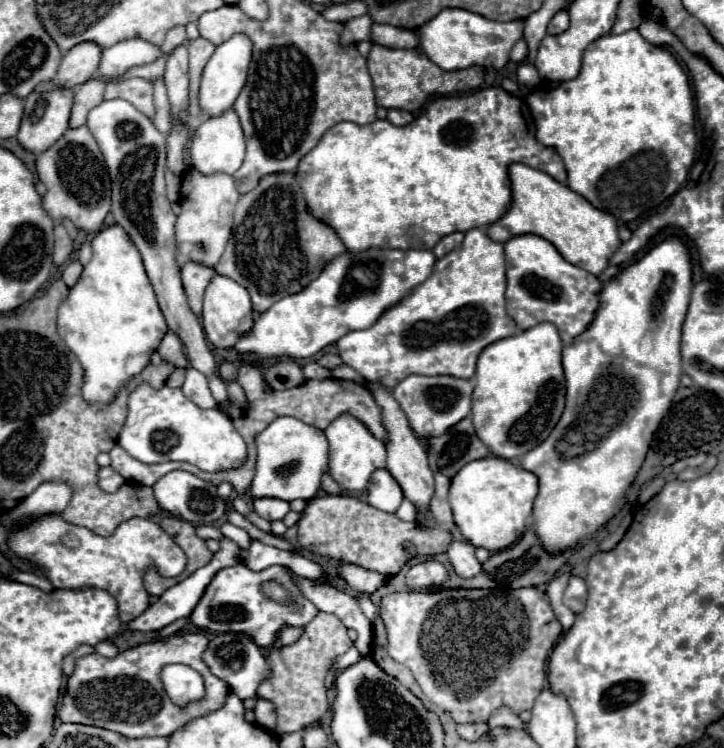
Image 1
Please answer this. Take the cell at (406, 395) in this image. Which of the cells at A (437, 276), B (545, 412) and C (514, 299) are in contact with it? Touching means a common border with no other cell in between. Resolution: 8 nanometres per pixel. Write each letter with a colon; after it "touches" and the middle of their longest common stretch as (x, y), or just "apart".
A: touches (430, 375)
B: touches (471, 396)
C: apart

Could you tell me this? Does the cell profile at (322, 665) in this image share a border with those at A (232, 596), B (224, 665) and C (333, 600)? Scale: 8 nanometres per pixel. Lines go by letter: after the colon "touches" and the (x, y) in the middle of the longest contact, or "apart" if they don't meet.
A: touches (311, 620)
B: touches (268, 673)
C: touches (337, 617)

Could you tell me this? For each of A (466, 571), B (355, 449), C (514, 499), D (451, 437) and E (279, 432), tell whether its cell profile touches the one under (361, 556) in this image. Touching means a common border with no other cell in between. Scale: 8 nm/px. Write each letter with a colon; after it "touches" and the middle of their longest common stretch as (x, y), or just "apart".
A: touches (449, 544)
B: touches (353, 494)
C: touches (450, 507)
D: touches (443, 474)
E: touches (314, 497)

